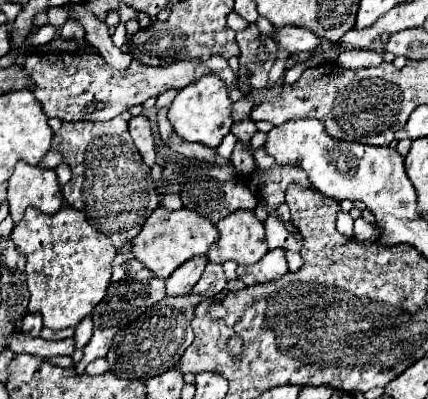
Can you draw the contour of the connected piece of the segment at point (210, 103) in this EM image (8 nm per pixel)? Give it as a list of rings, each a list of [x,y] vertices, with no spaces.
[[[210,74],[210,76],[202,76],[200,80],[192,82],[190,86],[186,86],[178,92],[176,100],[170,106],[168,120],[174,128],[174,132],[180,134],[184,140],[216,148],[216,146],[220,146],[222,138],[230,132],[230,126],[232,126],[230,112],[232,112],[232,102],[228,98],[226,84],[218,76]]]

